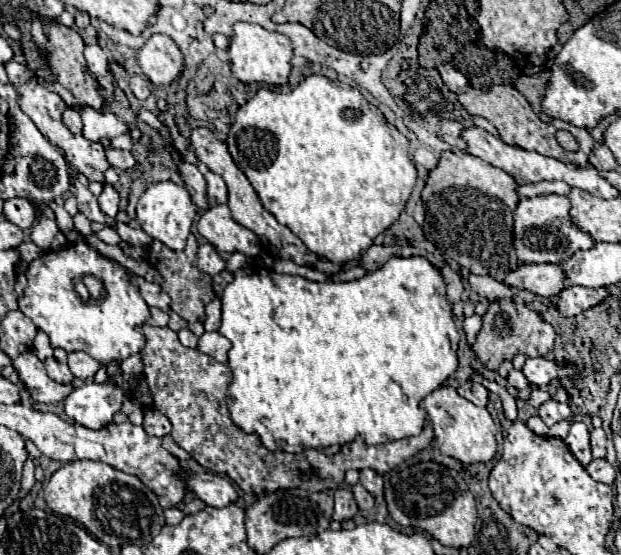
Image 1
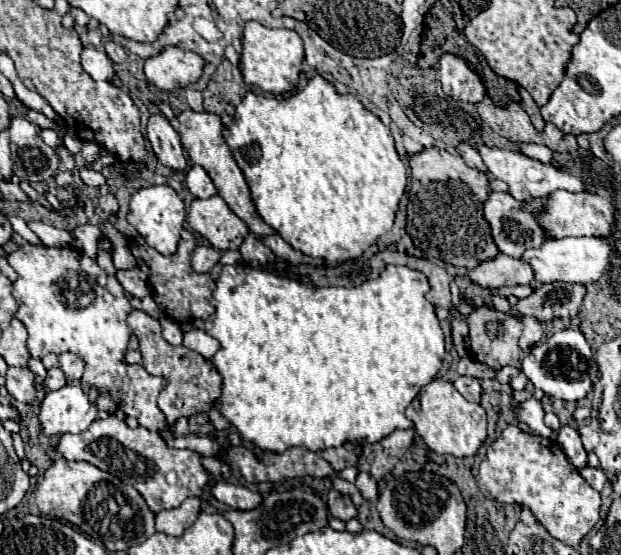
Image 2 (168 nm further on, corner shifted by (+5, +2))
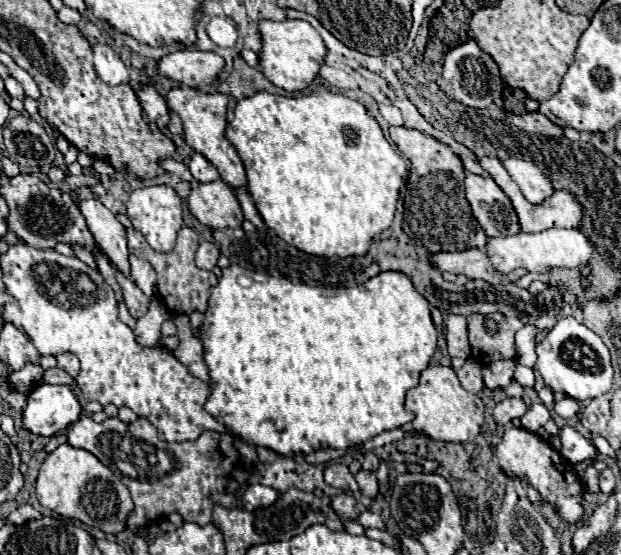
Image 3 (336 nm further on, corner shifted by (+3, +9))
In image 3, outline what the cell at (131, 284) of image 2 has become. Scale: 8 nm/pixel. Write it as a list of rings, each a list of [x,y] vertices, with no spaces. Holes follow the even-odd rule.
[[[98,199],[80,201],[80,211],[86,219],[90,233],[94,235],[96,245],[102,253],[108,255],[112,265],[130,277],[128,249],[126,249],[126,229],[116,219],[112,211],[108,211]]]

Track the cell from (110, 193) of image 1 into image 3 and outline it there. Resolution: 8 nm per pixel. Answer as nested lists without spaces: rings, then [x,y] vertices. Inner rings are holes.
[[[130,255],[130,267],[132,267],[130,279],[142,289],[142,293],[148,299],[152,299],[156,295],[156,273],[152,271],[152,265],[136,255]]]

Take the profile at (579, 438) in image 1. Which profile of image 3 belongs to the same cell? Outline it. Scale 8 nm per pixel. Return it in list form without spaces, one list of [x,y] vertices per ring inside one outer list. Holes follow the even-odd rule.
[[[564,425],[560,431],[560,441],[562,441],[562,455],[564,459],[568,459],[572,465],[588,461],[588,459],[596,459],[598,451],[592,445],[590,439],[586,439],[584,435],[580,435],[574,427]]]

